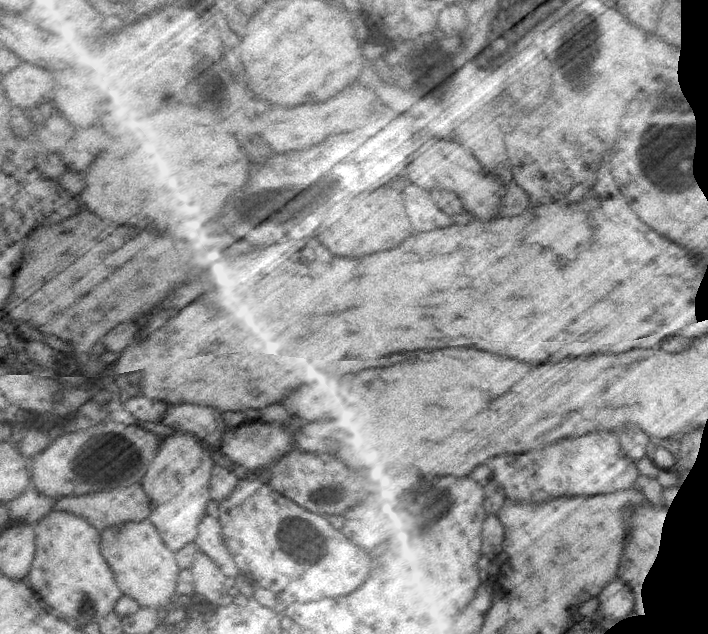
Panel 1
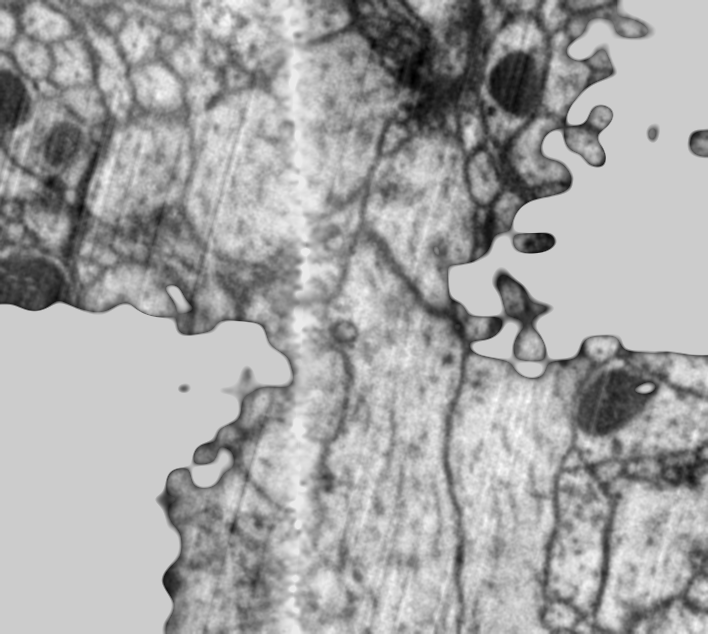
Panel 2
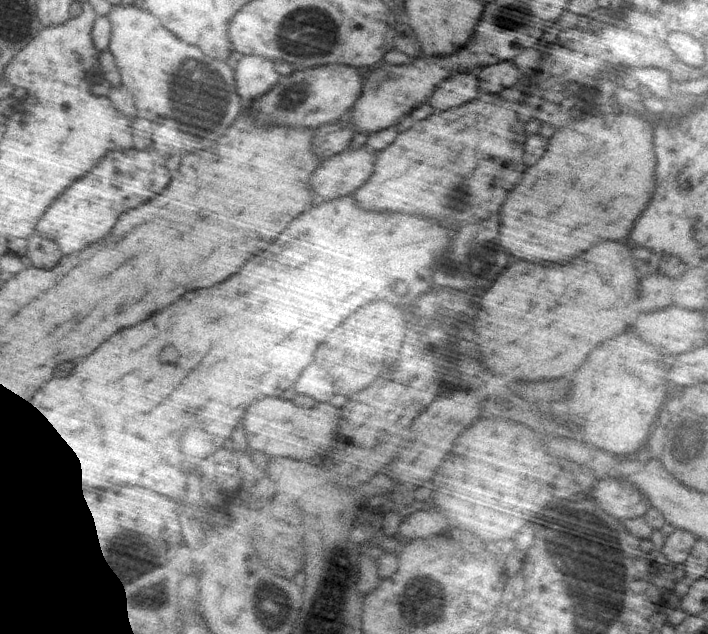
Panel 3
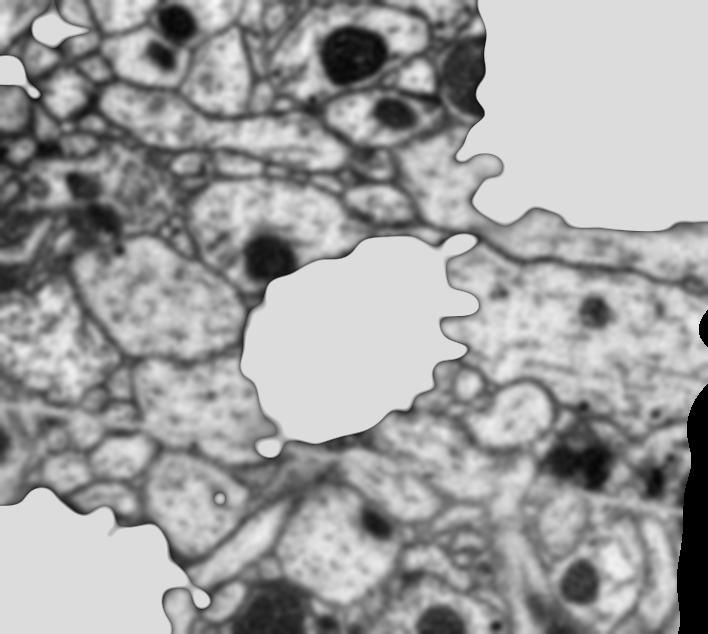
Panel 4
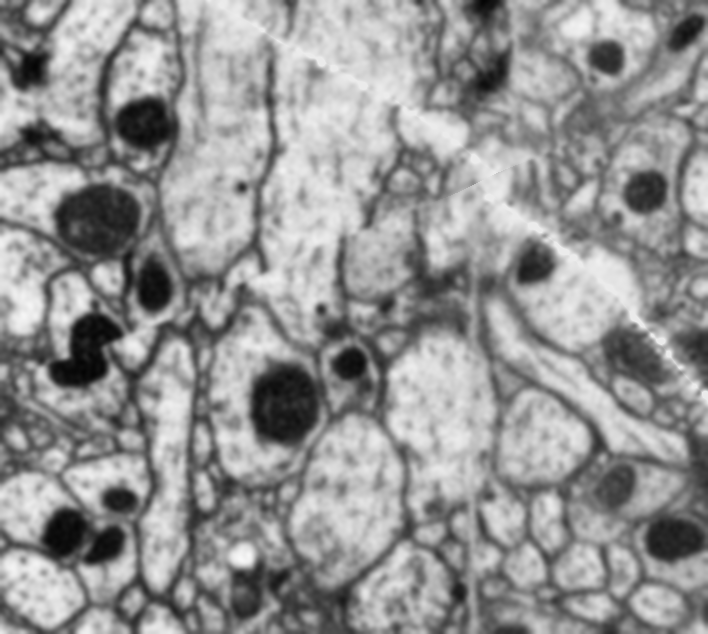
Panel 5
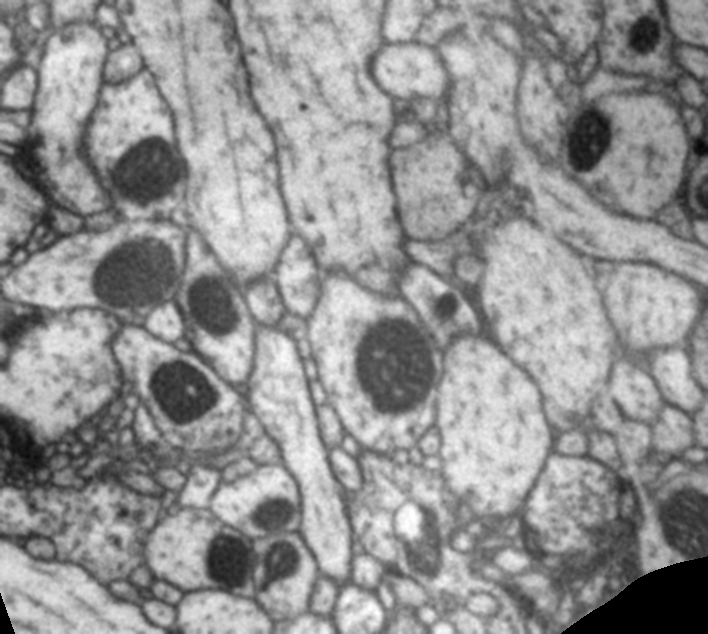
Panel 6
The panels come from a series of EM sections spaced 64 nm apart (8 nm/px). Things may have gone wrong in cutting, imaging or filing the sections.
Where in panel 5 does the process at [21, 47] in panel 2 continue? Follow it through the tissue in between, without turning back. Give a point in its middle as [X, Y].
[626, 571]

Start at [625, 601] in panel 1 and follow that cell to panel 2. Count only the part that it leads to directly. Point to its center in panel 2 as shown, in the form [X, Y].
[706, 590]

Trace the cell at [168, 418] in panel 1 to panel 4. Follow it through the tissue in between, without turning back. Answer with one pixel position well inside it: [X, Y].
[235, 163]

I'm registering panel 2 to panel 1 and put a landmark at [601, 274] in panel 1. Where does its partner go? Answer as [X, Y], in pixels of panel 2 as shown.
[383, 623]

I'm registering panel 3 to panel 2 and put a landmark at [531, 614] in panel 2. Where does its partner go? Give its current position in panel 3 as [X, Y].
[61, 281]

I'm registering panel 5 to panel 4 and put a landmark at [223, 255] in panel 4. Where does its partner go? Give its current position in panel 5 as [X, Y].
[291, 453]

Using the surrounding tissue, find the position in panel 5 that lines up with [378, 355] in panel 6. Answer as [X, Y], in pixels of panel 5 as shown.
[271, 387]

